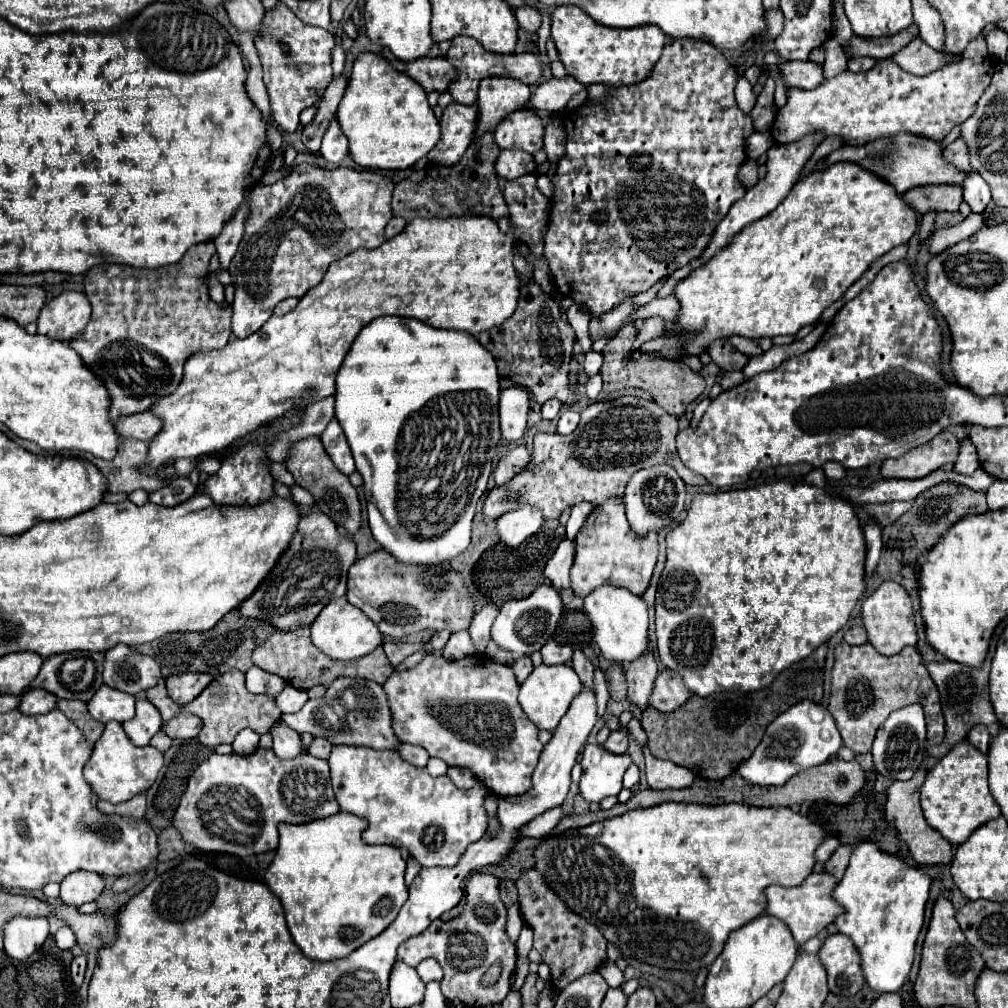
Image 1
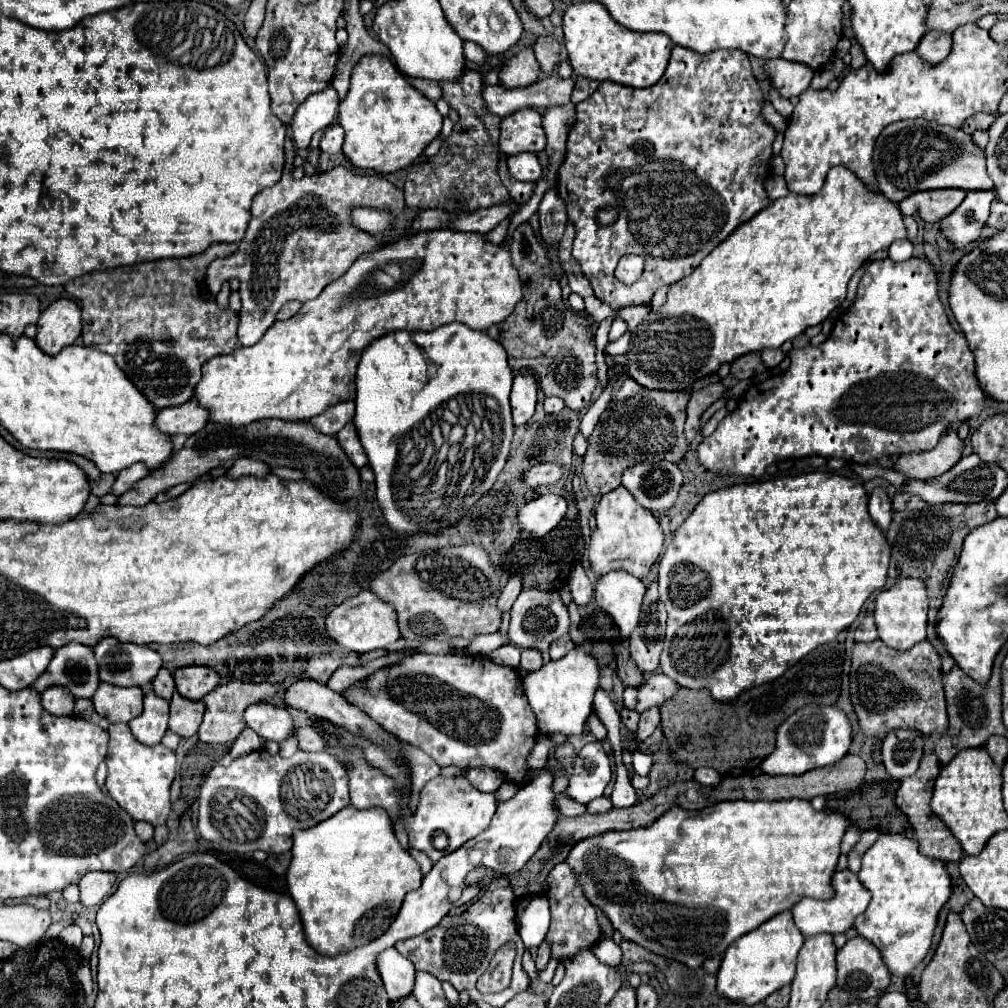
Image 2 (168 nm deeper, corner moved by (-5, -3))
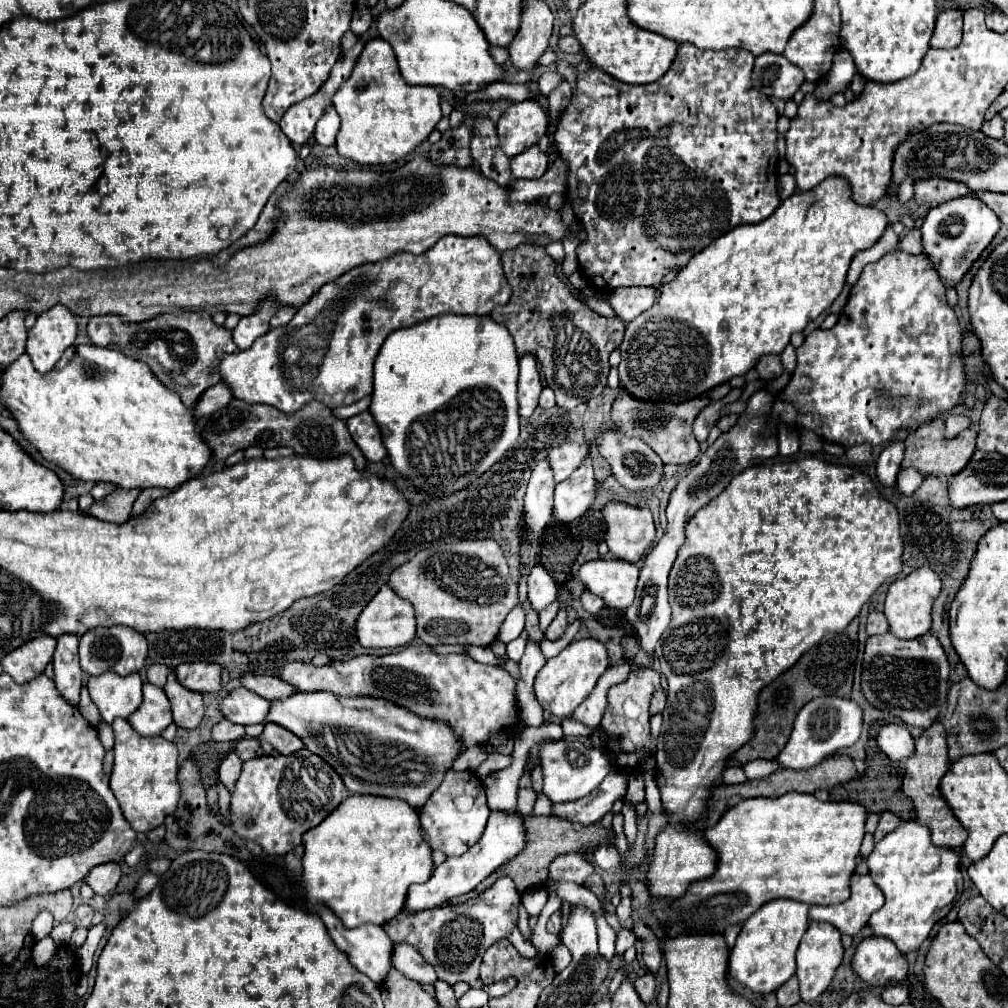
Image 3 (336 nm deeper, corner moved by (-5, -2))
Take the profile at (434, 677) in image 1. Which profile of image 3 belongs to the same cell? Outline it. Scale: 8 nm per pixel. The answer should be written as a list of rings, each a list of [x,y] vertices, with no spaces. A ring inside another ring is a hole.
[[[409,645],[391,655],[359,655],[343,663],[313,667],[295,661],[281,669],[279,677],[299,691],[329,691],[339,697],[375,697],[413,711],[423,719],[445,721],[459,737],[461,749],[485,745],[493,735],[507,733],[517,721],[515,679],[501,667],[483,665],[469,655],[435,655],[427,645]]]

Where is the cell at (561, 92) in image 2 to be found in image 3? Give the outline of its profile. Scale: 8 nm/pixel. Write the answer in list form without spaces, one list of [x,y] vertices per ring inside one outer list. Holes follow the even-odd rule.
[[[547,71],[547,73],[543,73],[541,77],[539,77],[539,81],[537,81],[537,87],[539,87],[539,93],[541,95],[549,95],[561,81],[565,81],[565,77],[561,75],[561,73],[551,73],[551,71]]]

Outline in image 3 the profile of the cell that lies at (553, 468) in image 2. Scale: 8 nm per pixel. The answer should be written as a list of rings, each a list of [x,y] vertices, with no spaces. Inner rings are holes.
[[[563,443],[561,447],[553,449],[547,457],[547,463],[553,471],[553,479],[555,483],[567,479],[575,467],[579,467],[579,463],[585,459],[589,451],[589,443],[579,445],[579,443]]]

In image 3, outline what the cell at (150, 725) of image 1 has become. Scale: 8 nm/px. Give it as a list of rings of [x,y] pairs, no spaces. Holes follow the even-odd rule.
[[[151,683],[143,685],[143,703],[141,707],[129,715],[129,725],[143,737],[161,735],[161,731],[173,723],[169,699],[163,689],[153,687]]]

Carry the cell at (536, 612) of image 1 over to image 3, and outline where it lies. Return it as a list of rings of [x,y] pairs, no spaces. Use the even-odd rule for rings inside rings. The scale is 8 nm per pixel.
[[[537,563],[537,567],[533,567],[533,571],[529,573],[529,579],[527,579],[527,587],[529,587],[529,593],[527,593],[527,601],[531,605],[531,609],[539,615],[547,605],[551,605],[555,601],[555,595],[557,595],[557,587],[551,579],[551,575]]]

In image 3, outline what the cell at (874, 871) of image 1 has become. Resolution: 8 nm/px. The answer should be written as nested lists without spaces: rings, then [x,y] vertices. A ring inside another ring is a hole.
[[[903,821],[875,845],[873,853],[867,857],[867,865],[869,877],[885,895],[885,905],[871,915],[867,925],[873,935],[891,939],[903,955],[917,951],[929,937],[933,925],[949,913],[961,889],[959,855],[951,849],[935,847],[925,825]]]

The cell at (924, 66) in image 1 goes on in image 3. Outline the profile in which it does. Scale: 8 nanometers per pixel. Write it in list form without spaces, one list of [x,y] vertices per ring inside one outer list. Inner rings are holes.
[[[941,11],[937,15],[935,33],[931,37],[931,47],[935,49],[953,49],[961,43],[963,19],[957,11]]]

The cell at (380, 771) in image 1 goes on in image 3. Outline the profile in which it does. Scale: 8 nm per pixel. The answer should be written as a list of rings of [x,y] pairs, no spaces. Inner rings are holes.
[[[447,771],[441,787],[433,791],[433,795],[421,807],[419,819],[425,841],[433,851],[441,851],[445,855],[461,855],[481,837],[489,813],[491,809],[487,805],[481,779],[475,777],[473,773]]]

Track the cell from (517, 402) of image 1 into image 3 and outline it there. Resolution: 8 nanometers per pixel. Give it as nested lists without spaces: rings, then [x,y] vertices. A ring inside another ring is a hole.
[[[525,355],[525,359],[519,359],[519,391],[517,391],[517,399],[519,399],[519,415],[523,419],[531,417],[539,395],[541,395],[541,379],[539,379],[539,371],[535,365],[535,357],[533,355]]]

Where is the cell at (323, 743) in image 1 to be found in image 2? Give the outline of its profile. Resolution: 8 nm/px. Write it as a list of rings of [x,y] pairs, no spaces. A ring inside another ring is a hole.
[[[313,726],[293,728],[293,736],[299,740],[299,750],[305,750],[305,752],[321,752],[321,750],[325,750],[325,740]]]

